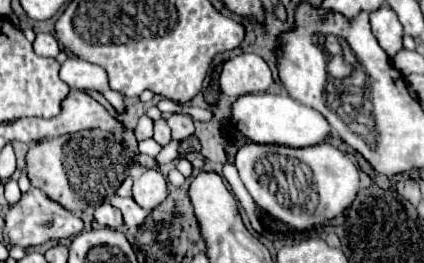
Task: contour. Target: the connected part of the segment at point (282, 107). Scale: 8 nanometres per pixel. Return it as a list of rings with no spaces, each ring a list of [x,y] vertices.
[[[271,93],[241,95],[231,105],[231,123],[235,125],[237,131],[243,131],[243,135],[255,143],[279,143],[287,147],[317,145],[331,135],[329,123],[319,111],[299,101],[293,101],[289,95],[271,95]]]

